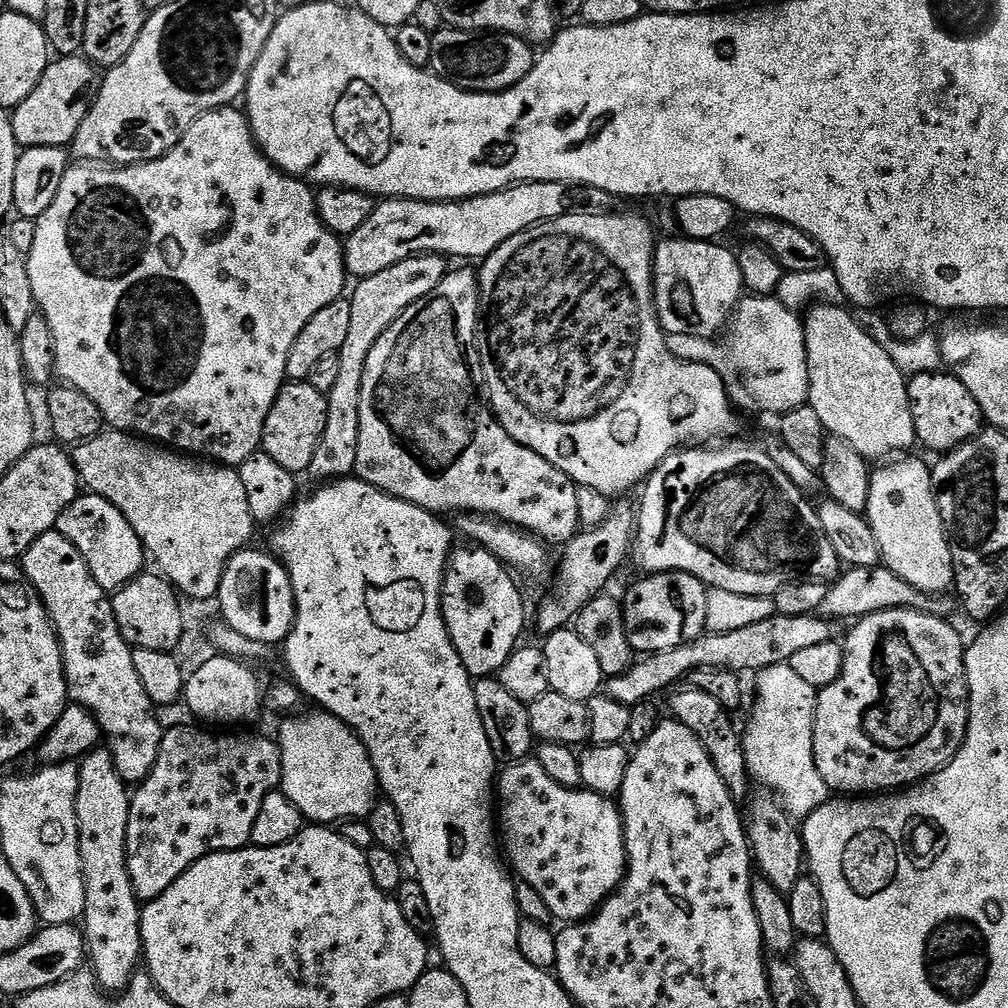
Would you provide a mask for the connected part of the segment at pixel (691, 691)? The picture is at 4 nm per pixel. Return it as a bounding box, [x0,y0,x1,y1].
[668,686,750,802]

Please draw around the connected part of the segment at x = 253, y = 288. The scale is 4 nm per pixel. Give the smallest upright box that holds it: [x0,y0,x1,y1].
[27,106,350,466]

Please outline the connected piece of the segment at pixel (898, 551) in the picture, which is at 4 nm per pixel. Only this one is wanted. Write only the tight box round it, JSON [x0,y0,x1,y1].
[866,458,956,594]

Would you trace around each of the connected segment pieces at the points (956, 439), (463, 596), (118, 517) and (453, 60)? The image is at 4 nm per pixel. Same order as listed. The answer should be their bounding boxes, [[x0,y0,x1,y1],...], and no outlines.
[[908,370,982,454],[444,546,524,678],[55,494,146,594],[431,26,538,92]]

